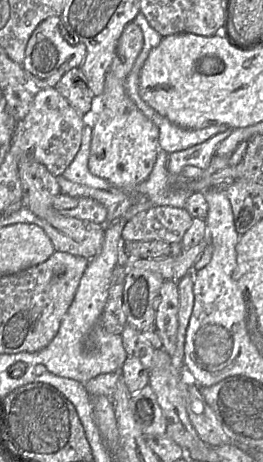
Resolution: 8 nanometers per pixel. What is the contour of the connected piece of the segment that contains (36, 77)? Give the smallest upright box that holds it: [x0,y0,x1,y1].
[22,16,86,90]

